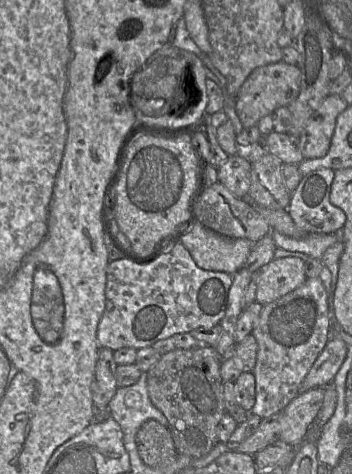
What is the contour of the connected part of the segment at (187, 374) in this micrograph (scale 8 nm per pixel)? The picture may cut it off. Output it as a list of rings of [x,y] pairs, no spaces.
[[[214,346],[175,348],[161,355],[147,371],[150,401],[166,417],[178,455],[202,458],[219,442],[217,426],[226,413],[221,376],[223,360]]]

